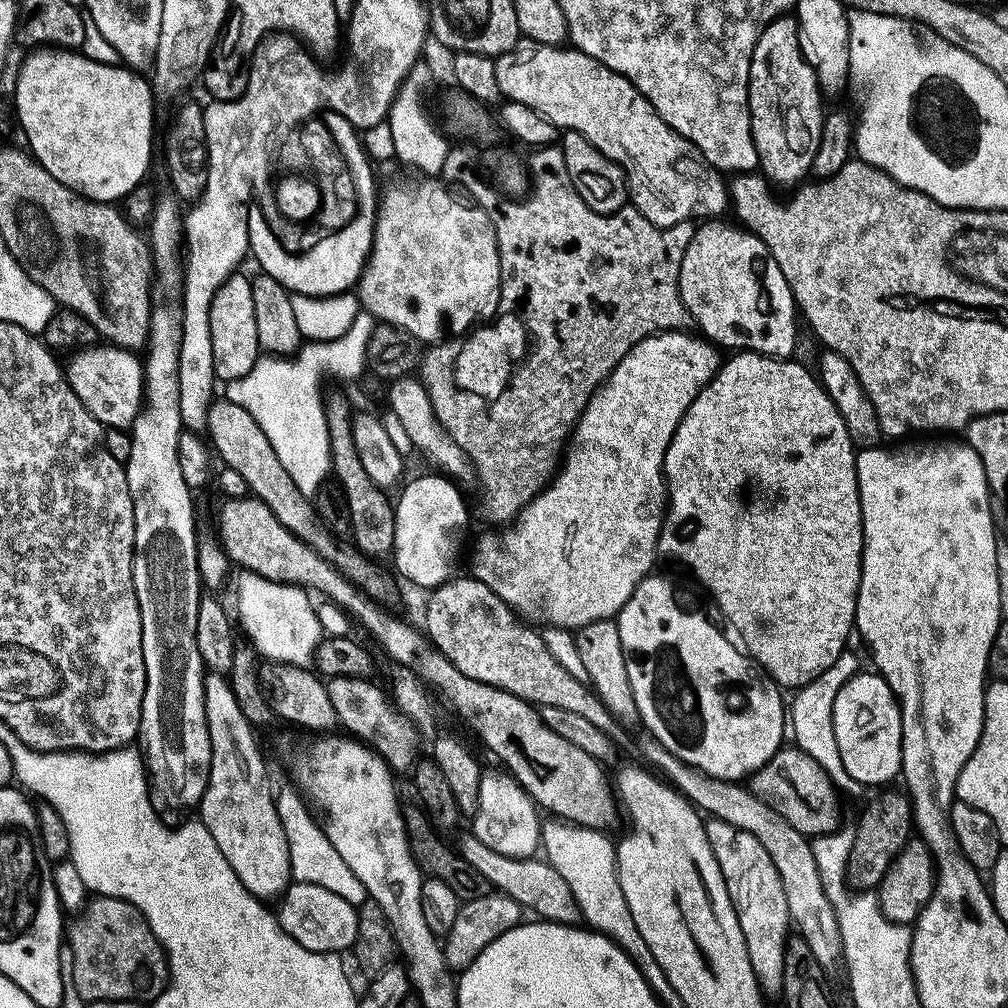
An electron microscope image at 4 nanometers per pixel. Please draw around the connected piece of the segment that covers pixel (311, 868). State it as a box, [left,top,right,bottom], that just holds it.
[275,791,369,910]

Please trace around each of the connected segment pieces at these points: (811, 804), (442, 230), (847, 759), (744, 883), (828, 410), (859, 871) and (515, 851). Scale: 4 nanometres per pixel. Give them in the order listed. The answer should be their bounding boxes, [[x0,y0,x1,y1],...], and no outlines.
[[749,746,839,838],[358,182,500,346],[834,671,903,786],[706,818,794,997],[659,352,864,690],[847,790,914,890],[471,771,542,860]]

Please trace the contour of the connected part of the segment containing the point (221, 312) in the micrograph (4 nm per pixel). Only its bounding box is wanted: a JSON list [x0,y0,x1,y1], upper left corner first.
[210,274,262,385]

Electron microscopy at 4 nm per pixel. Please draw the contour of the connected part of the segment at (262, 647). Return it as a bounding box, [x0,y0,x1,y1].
[240,572,326,669]

